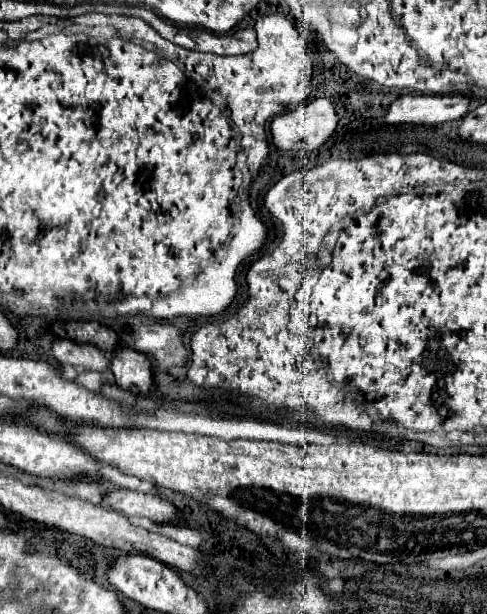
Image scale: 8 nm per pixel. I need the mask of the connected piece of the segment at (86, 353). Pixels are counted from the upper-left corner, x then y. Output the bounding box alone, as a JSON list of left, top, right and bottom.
[52,338,110,374]

